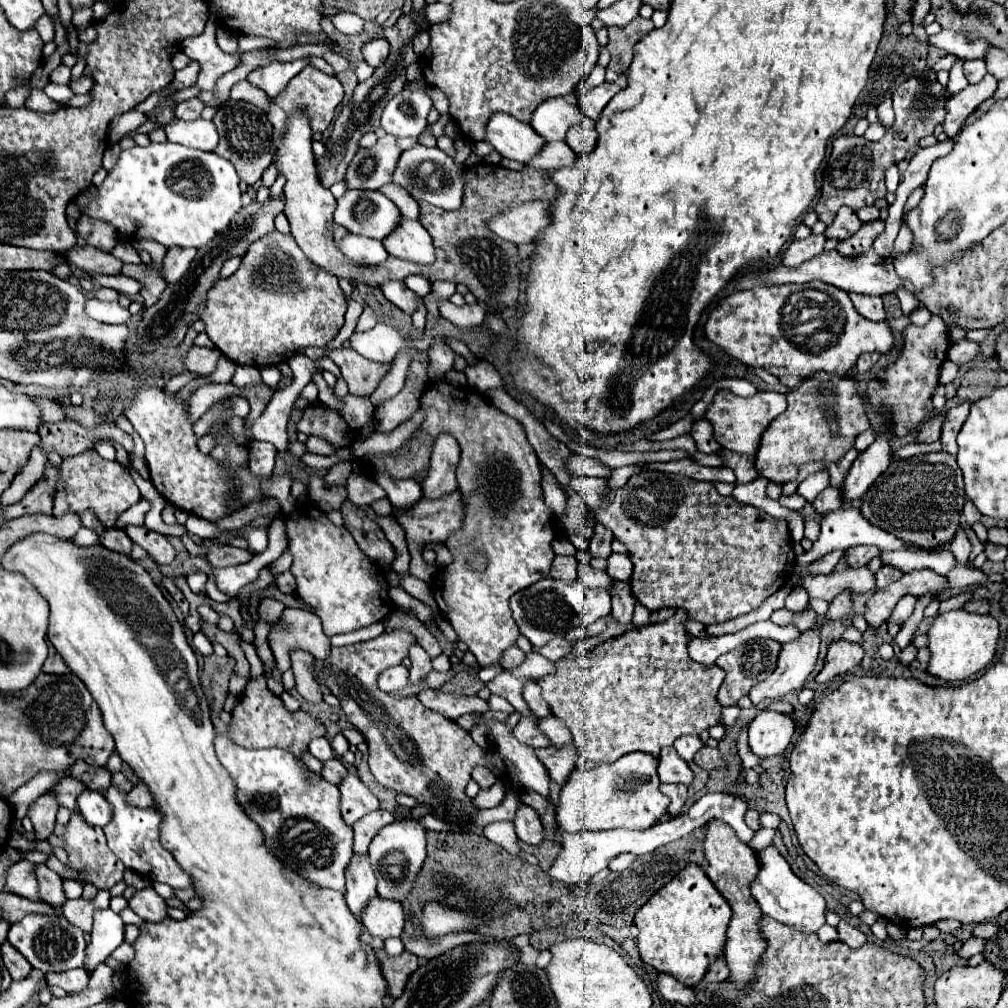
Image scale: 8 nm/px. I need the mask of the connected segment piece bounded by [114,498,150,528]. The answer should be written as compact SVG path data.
M142 498L136 506L132 506L130 510L122 513L122 516L118 518L118 522L114 525L114 528L124 528L124 526L128 526L128 524L136 526L144 525L146 512L148 512L148 510L150 510L150 502Z

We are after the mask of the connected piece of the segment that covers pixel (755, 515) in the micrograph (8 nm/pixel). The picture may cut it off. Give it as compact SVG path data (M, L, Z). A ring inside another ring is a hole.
M640 472L612 492L606 490L606 480L596 476L572 476L572 488L596 510L596 520L626 544L634 564L630 578L632 594L652 612L660 608L682 608L692 620L702 624L732 620L758 608L768 596L784 588L794 572L796 554L786 520L740 504L732 496L720 496L712 482L696 482L664 472Z

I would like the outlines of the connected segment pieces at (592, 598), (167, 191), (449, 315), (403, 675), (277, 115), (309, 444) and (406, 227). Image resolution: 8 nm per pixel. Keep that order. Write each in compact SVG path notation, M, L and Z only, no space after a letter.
M542 578L540 582L516 592L510 598L510 608L520 628L520 634L524 634L532 642L532 646L544 646L552 638L564 636L568 630L576 626L586 626L600 618L606 618L612 612L610 592L592 590L583 585L578 578L570 582Z
M152 142L146 148L122 150L116 166L80 212L108 222L126 240L154 240L164 248L200 248L226 230L240 208L238 174L228 160L172 142Z
M440 300L438 308L440 314L458 328L480 326L486 316L486 310L479 303L456 306L448 300Z
M398 664L398 666L390 666L386 668L380 676L378 676L378 686L384 690L384 692L394 692L394 690L400 690L404 686L408 686L408 668L404 664Z
M274 98L270 100L270 110L267 114L268 119L272 123L276 134L282 134L285 128L286 114L285 112L274 102Z
M309 436L305 445L308 452L321 456L330 456L337 450L332 444L317 436Z
M402 218L392 236L384 240L384 246L390 256L400 260L410 260L422 266L428 266L436 260L432 238L416 220Z

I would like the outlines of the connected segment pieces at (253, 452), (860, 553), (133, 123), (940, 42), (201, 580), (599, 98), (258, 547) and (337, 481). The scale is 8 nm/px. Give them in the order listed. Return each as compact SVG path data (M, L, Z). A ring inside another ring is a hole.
M254 440L250 448L250 468L254 476L270 476L274 468L276 448L270 442Z
M856 546L856 548L848 548L844 552L844 558L850 568L860 568L860 566L866 566L868 560L878 556L878 552L880 550L876 546Z
M126 112L122 116L116 116L112 122L110 122L110 128L108 128L108 136L110 136L110 142L118 142L122 136L126 136L128 132L134 132L140 124L146 122L146 116L142 112Z
M940 30L934 36L928 36L928 44L944 50L946 54L954 54L962 60L984 58L986 48L990 46L986 40L968 40L964 34L956 34L952 30Z
M197 571L187 576L187 583L196 594L206 595L205 585L207 576L203 572Z
M604 82L600 84L598 88L592 88L588 94L584 94L580 98L580 108L584 110L584 114L590 118L590 120L598 120L604 106L620 92L620 86L618 84L610 84L610 82Z
M250 528L244 532L242 538L248 540L252 552L264 552L268 546L268 534L264 528Z
M350 461L335 464L324 477L326 486L344 486L352 473Z

